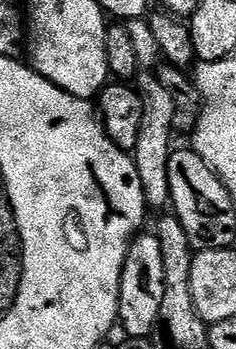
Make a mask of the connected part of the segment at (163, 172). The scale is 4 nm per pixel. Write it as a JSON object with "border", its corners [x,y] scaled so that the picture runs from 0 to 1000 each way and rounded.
{"border":[[[593,203],[572,226],[572,252],[610,287],[606,367],[593,370],[576,424],[555,436],[576,493],[589,496],[593,524],[627,599],[703,599],[720,587],[720,516],[708,507],[708,470],[733,433],[725,390],[737,393],[737,298],[712,261],[686,249],[653,203]]]}

